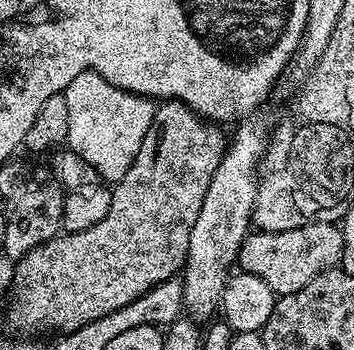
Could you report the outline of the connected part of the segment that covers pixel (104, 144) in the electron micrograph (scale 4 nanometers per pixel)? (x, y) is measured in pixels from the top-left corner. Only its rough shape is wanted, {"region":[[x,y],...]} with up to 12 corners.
{"region":[[95,71],[73,77],[67,189],[129,173],[156,104]]}

